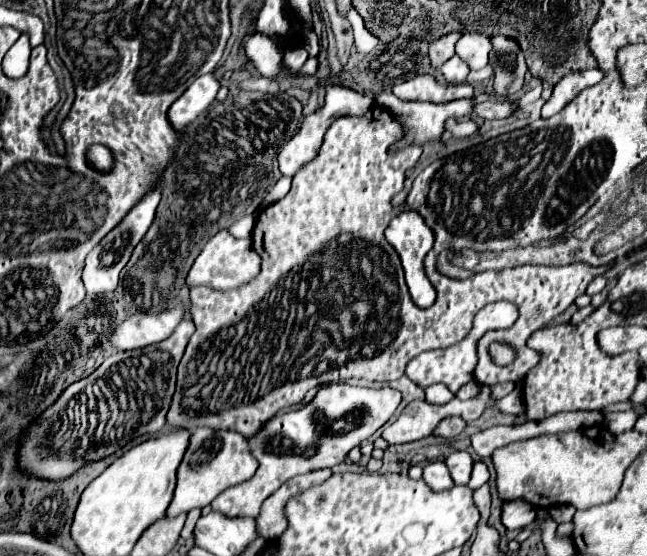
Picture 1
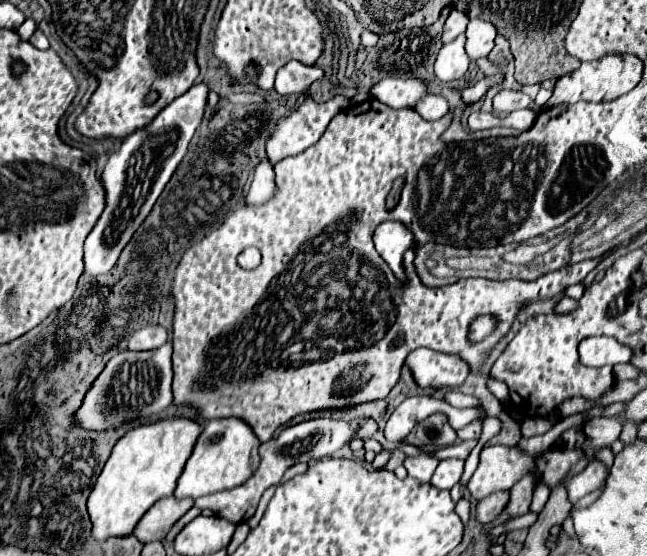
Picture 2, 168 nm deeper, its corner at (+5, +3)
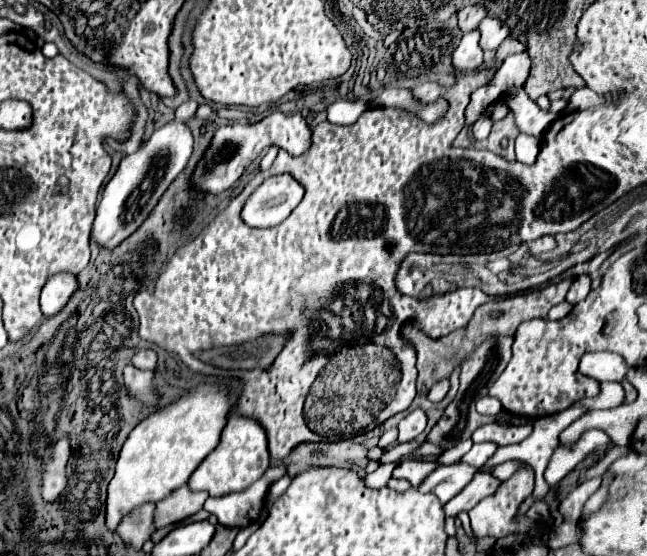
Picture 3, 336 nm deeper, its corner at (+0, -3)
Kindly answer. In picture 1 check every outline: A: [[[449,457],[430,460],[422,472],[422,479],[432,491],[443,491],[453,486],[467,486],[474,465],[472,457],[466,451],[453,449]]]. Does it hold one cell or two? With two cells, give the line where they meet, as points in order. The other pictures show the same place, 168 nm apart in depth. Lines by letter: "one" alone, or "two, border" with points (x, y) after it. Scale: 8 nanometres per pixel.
A: two, border (442, 458), (448, 472), (454, 485)

